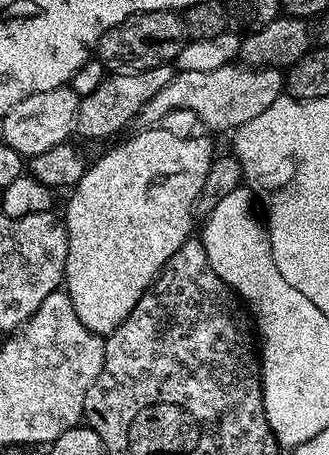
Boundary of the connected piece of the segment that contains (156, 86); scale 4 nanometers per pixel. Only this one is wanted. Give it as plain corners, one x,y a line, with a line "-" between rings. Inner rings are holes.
155,67
154,69
146,69
139,71
133,75
114,75
109,74
108,79
102,78
95,84
93,92
89,96
81,98
78,105
78,113
76,114
76,130
77,136
81,135
84,139
108,139
119,136
124,126
131,121
132,118
139,116
147,103
154,96
162,93
166,82
166,73
164,67

